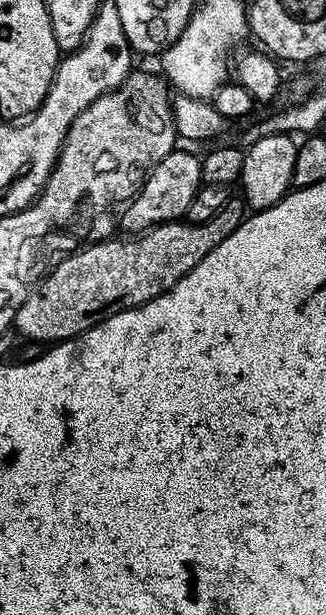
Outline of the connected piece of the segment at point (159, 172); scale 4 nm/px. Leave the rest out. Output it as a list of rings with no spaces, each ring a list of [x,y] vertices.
[[[174,149],[163,157],[145,176],[140,191],[129,200],[121,215],[122,232],[144,233],[150,227],[158,227],[161,223],[172,223],[180,220],[187,213],[191,201],[203,185],[201,177],[201,159],[189,151]]]

